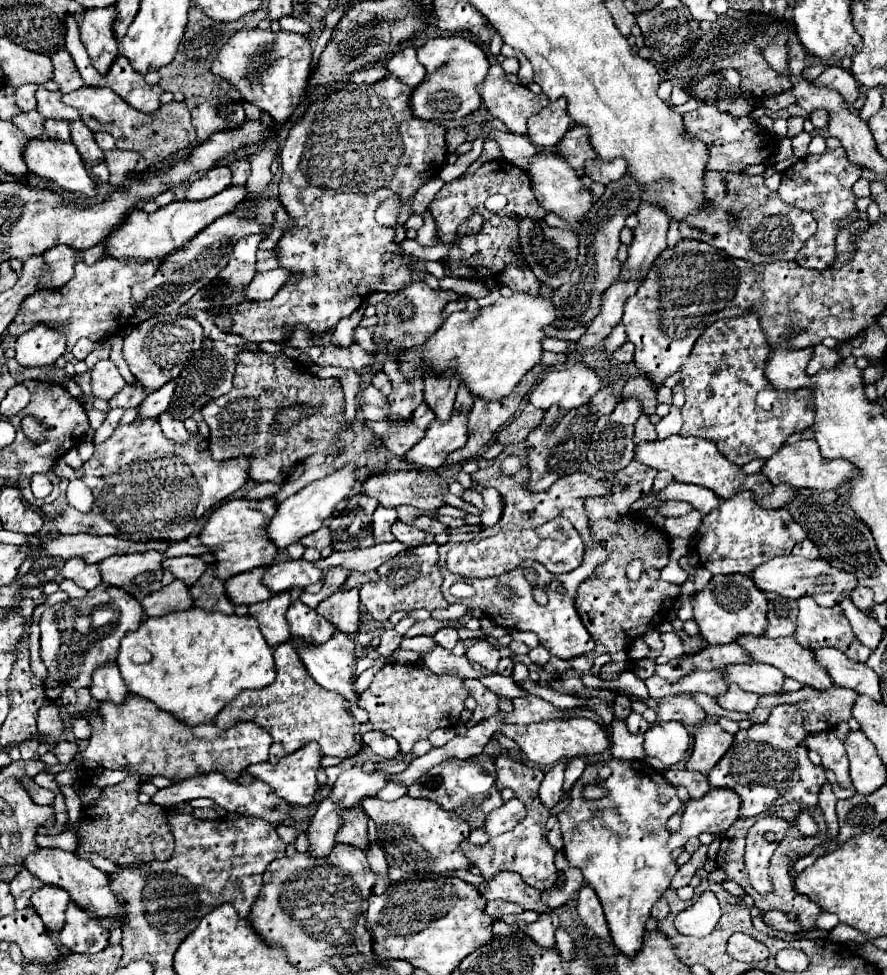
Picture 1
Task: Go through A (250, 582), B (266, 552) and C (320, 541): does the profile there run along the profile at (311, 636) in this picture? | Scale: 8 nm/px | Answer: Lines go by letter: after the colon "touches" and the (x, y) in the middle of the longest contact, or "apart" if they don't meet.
A: apart
B: apart
C: apart

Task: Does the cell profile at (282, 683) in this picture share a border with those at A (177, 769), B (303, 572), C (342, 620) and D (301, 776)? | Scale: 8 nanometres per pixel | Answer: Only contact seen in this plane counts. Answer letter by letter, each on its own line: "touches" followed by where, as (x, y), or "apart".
A: touches (255, 724)
B: apart
C: apart
D: touches (300, 748)

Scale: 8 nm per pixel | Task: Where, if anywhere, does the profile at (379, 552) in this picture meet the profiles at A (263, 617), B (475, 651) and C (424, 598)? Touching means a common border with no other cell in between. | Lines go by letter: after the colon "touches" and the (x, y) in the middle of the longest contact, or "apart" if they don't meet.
A: apart
B: apart
C: touches (390, 558)

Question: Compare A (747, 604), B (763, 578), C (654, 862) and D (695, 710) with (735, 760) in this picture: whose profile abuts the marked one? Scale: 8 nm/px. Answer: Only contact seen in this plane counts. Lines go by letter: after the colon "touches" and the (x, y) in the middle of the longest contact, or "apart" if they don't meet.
A: apart
B: apart
C: touches (733, 792)
D: apart

